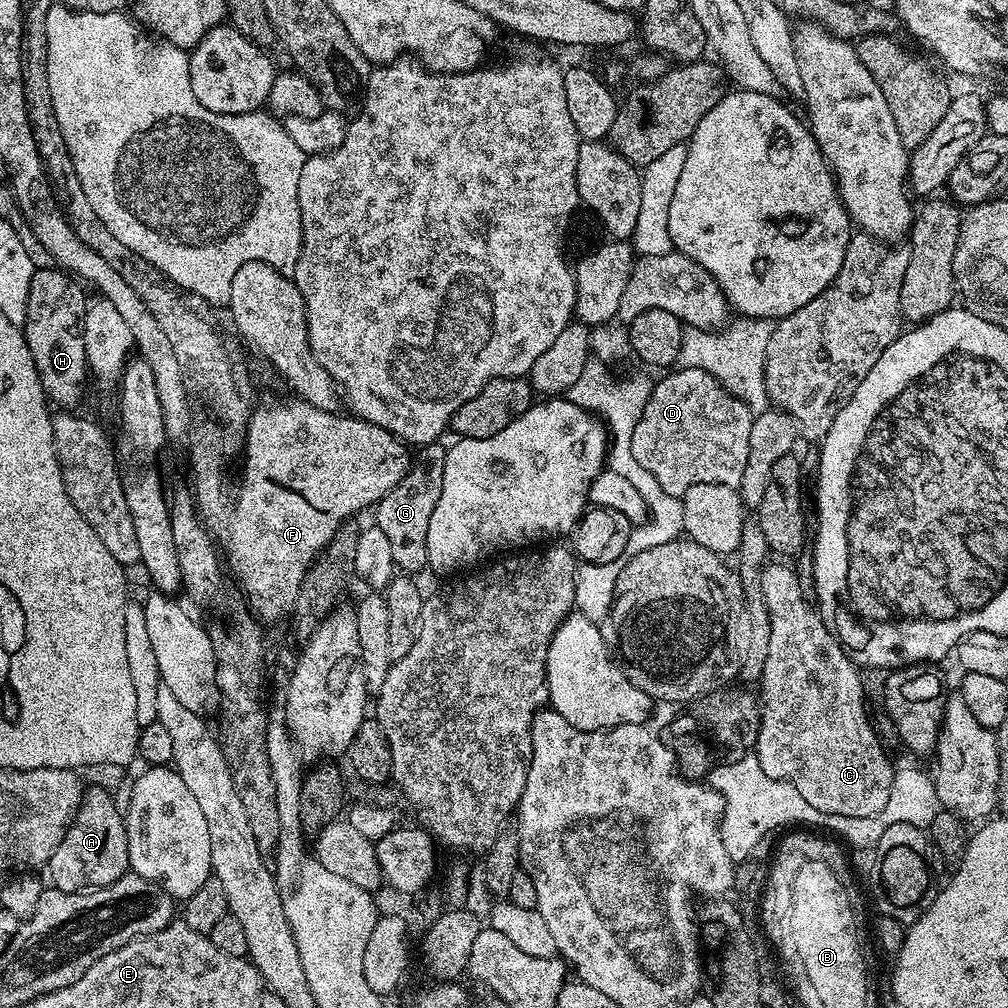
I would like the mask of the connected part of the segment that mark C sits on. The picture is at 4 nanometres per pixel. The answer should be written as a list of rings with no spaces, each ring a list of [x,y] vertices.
[[[769,563],[760,574],[762,594],[766,594],[766,606],[770,610],[770,650],[766,650],[766,666],[758,681],[760,729],[758,730],[754,755],[758,758],[762,770],[766,770],[766,774],[770,774],[770,778],[788,781],[795,790],[802,794],[803,798],[806,798],[807,802],[814,806],[815,810],[820,810],[822,814],[842,815],[847,818],[870,818],[878,815],[886,806],[887,798],[890,797],[894,765],[892,766],[891,758],[884,753],[884,748],[880,745],[882,740],[874,727],[874,720],[872,724],[871,718],[868,717],[868,708],[864,705],[864,684],[860,681],[861,669],[853,664],[847,652],[844,651],[844,647],[829,632],[822,622],[819,611],[814,607],[813,601],[809,597],[808,600],[804,597],[804,588],[800,585],[799,578],[784,565],[787,563],[776,563],[780,564]]]

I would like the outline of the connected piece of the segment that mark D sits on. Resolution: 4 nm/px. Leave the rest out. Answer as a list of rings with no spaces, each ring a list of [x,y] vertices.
[[[680,368],[661,376],[664,377],[652,385],[649,401],[631,439],[638,466],[650,470],[650,474],[658,478],[658,486],[671,496],[683,498],[686,490],[698,486],[698,482],[714,482],[739,489],[742,474],[746,471],[746,454],[750,454],[750,426],[754,419],[748,407],[734,393],[727,392],[714,377],[697,368]]]

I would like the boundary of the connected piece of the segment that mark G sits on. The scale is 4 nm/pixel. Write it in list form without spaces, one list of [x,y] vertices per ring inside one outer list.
[[[440,442],[425,444],[415,453],[414,463],[408,472],[375,505],[374,524],[381,528],[390,542],[395,567],[404,574],[425,571],[428,555],[426,554],[426,530],[430,528],[430,514],[438,502],[442,490],[442,470],[446,462],[446,448]]]

